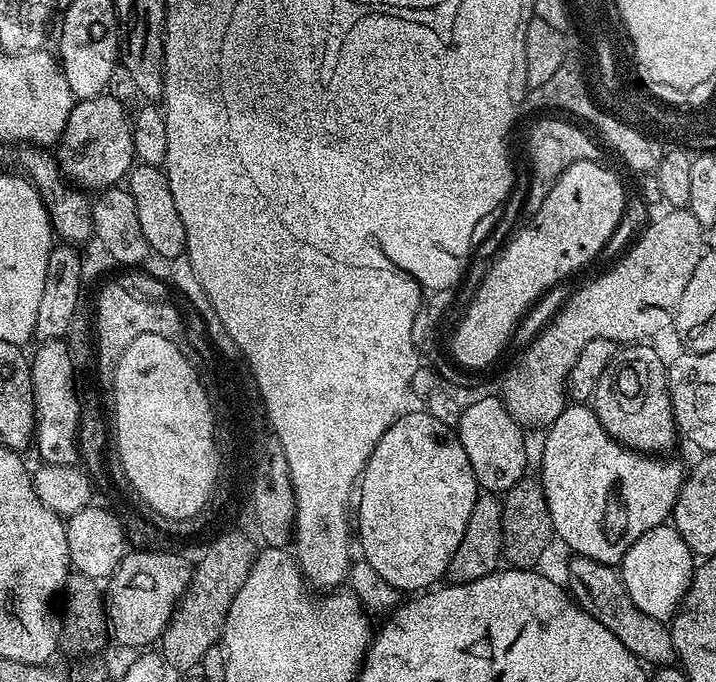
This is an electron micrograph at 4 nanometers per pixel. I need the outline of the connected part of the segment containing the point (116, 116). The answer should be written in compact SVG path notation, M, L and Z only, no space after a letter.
M111 94L77 100L70 110L66 130L58 145L60 171L73 176L81 189L103 190L117 187L134 167L136 151L132 137L129 105Z

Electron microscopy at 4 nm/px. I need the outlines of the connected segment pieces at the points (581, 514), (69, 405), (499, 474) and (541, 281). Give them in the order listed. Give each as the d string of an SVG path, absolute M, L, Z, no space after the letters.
M584 402L569 403L545 432L548 433L540 452L538 479L544 487L555 539L561 540L569 548L569 553L594 558L594 562L619 565L626 550L634 546L646 530L654 530L654 526L671 517L680 487L684 485L685 465L624 447L604 429L602 422L598 422L595 407Z
M59 344L49 345L47 349L37 347L31 357L32 385L36 403L36 435L34 448L40 451L40 460L46 464L71 464L73 459L72 437L76 425L76 400L72 395L72 379L69 376L67 353Z
M481 395L462 414L458 425L458 435L462 442L462 450L466 450L466 458L470 458L470 466L476 475L477 485L488 494L505 494L529 471L528 468L528 448L524 445L524 432L517 420L508 412L503 399L499 395L484 396Z
M583 160L582 162L574 162L574 166L570 166L560 177L554 182L554 186L550 190L550 194L546 194L546 202L542 202L542 206L538 210L538 214L534 214L527 221L528 225L505 246L500 252L500 257L493 262L488 268L488 273L484 276L484 281L476 288L476 293L472 296L472 301L468 304L468 309L464 312L464 317L460 320L460 325L456 328L456 333L452 336L452 356L464 368L488 368L500 355L504 352L504 347L510 344L513 339L513 333L520 324L520 320L527 314L529 308L540 299L548 288L554 287L556 284L567 281L567 276L571 272L579 270L583 264L588 264L597 255L598 257L603 253L606 242L610 238L610 234L614 234L614 230L618 226L618 222L624 213L624 205L626 203L626 195L624 196L624 184L611 172L608 168L603 168L603 163L594 160Z

